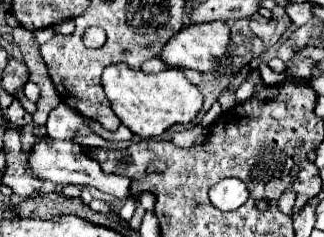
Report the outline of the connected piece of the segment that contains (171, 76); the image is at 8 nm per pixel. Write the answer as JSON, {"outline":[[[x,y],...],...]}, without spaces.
{"outline":[[[114,63],[104,69],[102,87],[122,125],[142,137],[162,135],[164,129],[172,127],[174,123],[190,123],[202,107],[198,87],[192,85],[180,69],[144,73],[140,69],[130,69],[126,63]]]}

